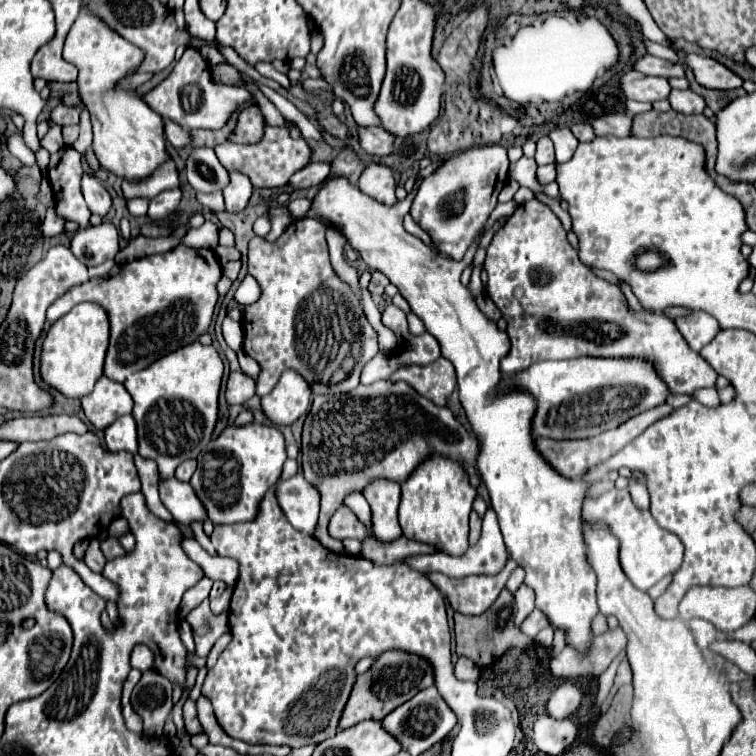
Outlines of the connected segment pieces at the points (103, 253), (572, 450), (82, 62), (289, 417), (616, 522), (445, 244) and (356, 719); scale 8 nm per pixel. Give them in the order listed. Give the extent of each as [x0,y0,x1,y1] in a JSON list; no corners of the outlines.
[[71,222,119,266],[537,404,673,478],[63,6,169,180],[261,370,311,426],[583,488,683,590],[411,146,503,260],[341,650,435,728]]

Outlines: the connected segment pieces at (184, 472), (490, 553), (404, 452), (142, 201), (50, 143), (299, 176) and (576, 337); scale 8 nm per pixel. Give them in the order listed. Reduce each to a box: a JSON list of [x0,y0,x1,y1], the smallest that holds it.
[[175,460,197,482],[405,506,507,578],[303,380,477,550],[127,198,149,217],[41,120,65,152],[289,162,331,190],[485,198,717,394]]

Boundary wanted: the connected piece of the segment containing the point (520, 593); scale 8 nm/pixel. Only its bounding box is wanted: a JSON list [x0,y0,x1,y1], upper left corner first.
[515,586,535,626]

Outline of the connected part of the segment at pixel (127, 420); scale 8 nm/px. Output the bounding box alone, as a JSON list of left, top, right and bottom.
[105,416,137,454]

